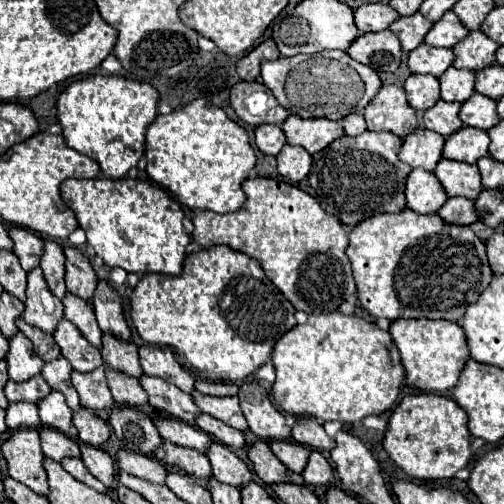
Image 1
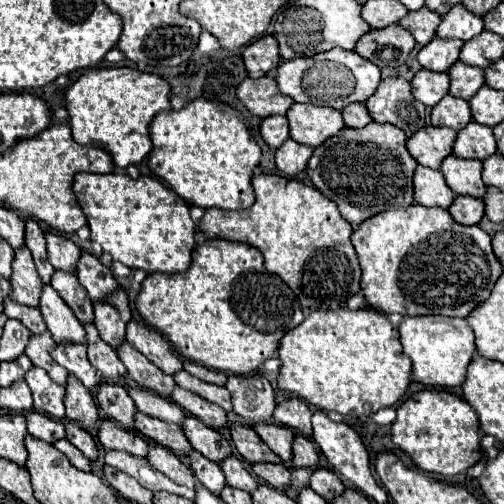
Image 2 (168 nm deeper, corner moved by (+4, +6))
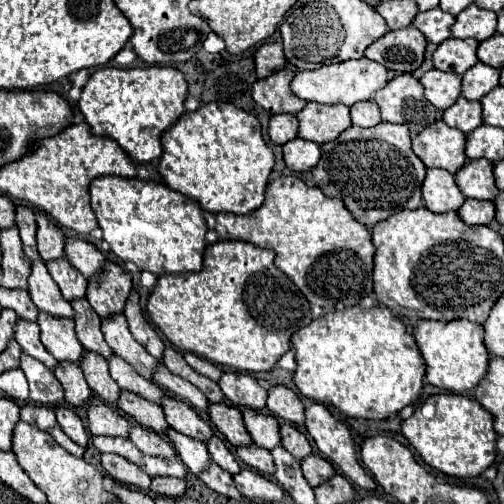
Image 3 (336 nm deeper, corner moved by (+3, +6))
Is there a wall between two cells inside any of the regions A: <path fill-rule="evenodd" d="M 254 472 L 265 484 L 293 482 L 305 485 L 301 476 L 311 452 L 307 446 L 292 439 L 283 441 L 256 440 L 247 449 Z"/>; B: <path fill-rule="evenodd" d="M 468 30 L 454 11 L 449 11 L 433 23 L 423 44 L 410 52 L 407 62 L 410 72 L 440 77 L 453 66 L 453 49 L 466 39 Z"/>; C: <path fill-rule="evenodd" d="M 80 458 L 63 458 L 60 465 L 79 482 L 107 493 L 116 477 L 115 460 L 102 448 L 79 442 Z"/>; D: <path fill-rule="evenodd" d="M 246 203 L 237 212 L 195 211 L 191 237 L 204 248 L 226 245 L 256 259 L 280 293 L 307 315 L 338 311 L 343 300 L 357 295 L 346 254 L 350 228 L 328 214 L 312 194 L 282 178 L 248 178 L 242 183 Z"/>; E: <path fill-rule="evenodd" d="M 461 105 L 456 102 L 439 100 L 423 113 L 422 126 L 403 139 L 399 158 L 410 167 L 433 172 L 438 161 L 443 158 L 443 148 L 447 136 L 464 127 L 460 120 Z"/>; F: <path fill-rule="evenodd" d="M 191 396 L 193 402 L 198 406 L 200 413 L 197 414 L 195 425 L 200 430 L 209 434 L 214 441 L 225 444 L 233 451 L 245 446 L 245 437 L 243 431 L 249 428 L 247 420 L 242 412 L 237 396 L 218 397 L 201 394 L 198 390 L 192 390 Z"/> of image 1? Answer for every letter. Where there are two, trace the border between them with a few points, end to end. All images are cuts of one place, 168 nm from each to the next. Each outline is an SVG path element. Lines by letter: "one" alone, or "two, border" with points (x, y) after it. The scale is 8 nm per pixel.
A: two, border (267, 441), (266, 443), (273, 454), (291, 471), (300, 474)
B: two, border (424, 42), (438, 46), (452, 49)
C: two, border (80, 458), (83, 465), (109, 490)
D: one
E: two, border (422, 127), (432, 129), (445, 137)
F: two, border (200, 411), (209, 413), (213, 417), (242, 431)

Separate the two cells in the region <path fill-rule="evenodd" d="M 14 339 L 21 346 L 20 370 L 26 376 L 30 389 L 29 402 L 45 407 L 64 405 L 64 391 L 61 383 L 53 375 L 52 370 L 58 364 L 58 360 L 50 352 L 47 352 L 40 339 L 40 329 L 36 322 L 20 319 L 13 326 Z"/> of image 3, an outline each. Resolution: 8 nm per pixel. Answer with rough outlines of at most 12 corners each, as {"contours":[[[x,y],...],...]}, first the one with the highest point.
{"contours":[[[20,319],[13,326],[22,353],[54,370],[58,360],[47,352],[36,322]],[[21,353],[20,370],[29,402],[64,405],[64,391],[51,369]]]}

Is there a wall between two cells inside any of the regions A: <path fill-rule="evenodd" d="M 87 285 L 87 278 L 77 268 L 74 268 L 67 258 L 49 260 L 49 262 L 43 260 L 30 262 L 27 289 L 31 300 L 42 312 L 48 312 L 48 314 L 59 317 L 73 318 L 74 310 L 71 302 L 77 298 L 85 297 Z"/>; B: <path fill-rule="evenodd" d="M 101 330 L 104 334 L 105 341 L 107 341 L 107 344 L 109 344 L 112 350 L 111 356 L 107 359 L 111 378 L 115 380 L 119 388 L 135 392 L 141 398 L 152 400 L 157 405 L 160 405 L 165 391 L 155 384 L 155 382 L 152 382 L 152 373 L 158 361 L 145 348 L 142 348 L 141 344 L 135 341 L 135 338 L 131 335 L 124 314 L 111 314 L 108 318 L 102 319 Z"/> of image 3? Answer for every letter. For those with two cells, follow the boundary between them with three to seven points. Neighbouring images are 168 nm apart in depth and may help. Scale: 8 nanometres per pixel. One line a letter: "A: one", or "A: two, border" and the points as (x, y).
A: two, border (46, 262), (45, 267), (50, 277), (56, 283), (60, 293), (70, 303)
B: two, border (112, 353), (116, 353), (144, 377), (151, 379)

